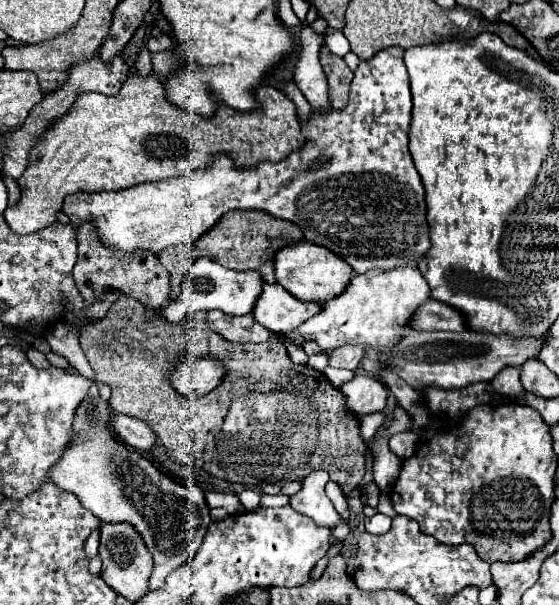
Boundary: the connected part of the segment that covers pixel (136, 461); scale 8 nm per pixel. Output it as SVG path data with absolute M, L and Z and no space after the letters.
M57 321L45 333L45 337L53 353L67 359L79 375L93 381L89 395L83 399L75 413L75 435L55 469L51 469L51 481L61 489L77 495L83 507L95 513L95 517L99 517L103 523L133 525L133 529L139 531L139 535L143 537L155 561L155 569L149 579L149 589L161 589L165 585L167 575L179 565L187 563L199 551L207 527L211 525L209 507L205 503L203 491L171 481L169 477L159 473L151 465L151 461L147 461L141 453L115 439L109 427L109 403L99 399L95 374L79 347L79 331L73 321Z

